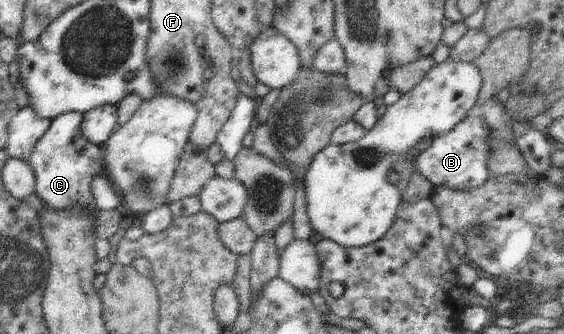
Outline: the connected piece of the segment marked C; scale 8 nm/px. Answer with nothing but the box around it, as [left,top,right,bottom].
[28,111,104,216]

